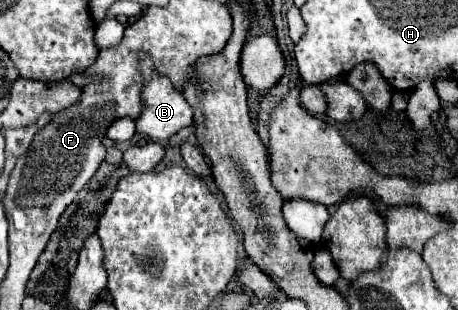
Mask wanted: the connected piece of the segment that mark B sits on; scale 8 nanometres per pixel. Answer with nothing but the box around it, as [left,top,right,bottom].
[136,53,192,141]

